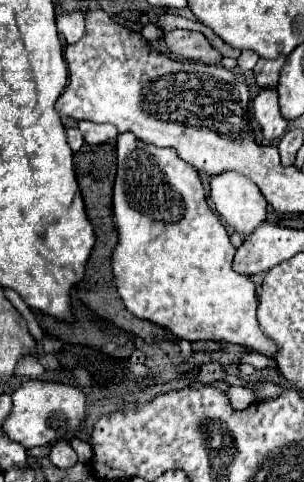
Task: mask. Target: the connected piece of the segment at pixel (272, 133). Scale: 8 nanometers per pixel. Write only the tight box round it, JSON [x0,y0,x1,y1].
[253,90,287,140]

